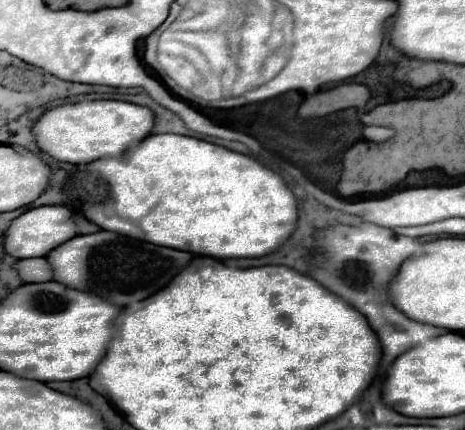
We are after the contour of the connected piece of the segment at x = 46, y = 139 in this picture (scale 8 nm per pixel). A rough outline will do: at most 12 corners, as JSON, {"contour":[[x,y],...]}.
{"contour":[[119,100],[63,104],[35,124],[55,160],[89,164],[147,138],[155,114]]}

